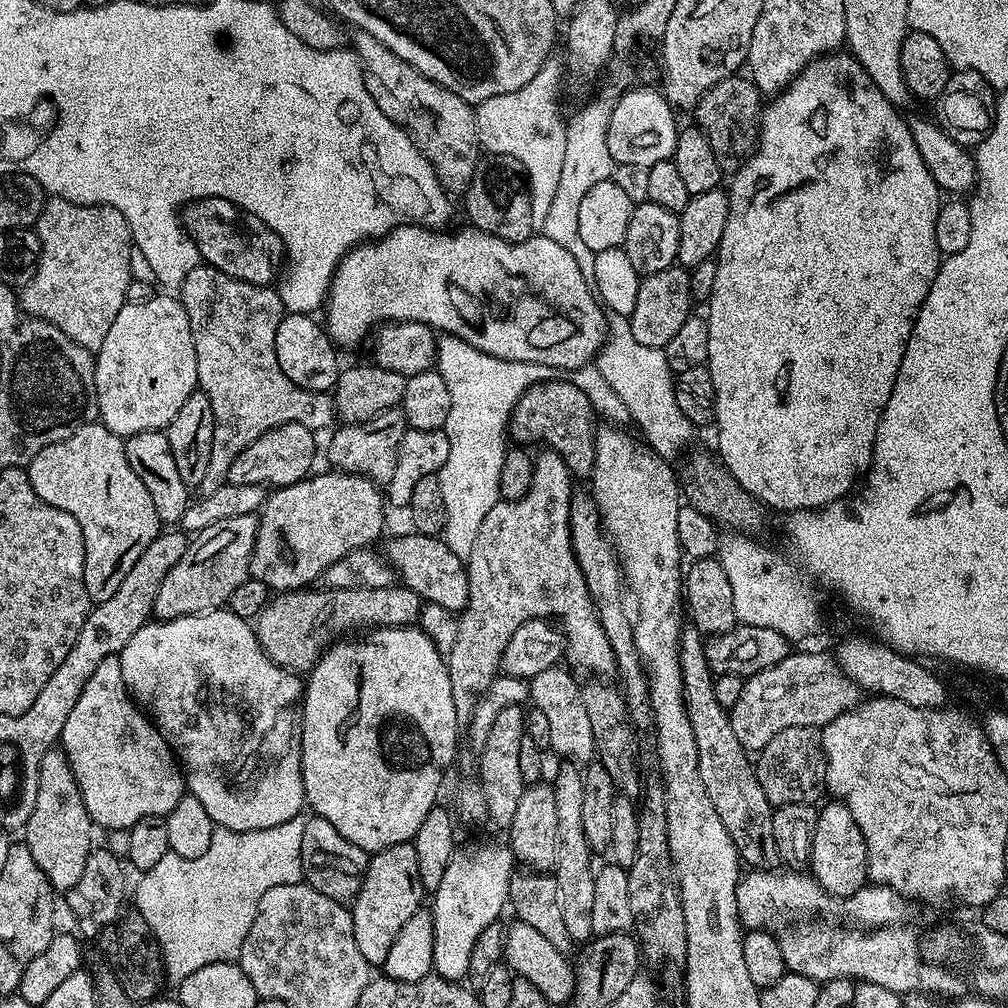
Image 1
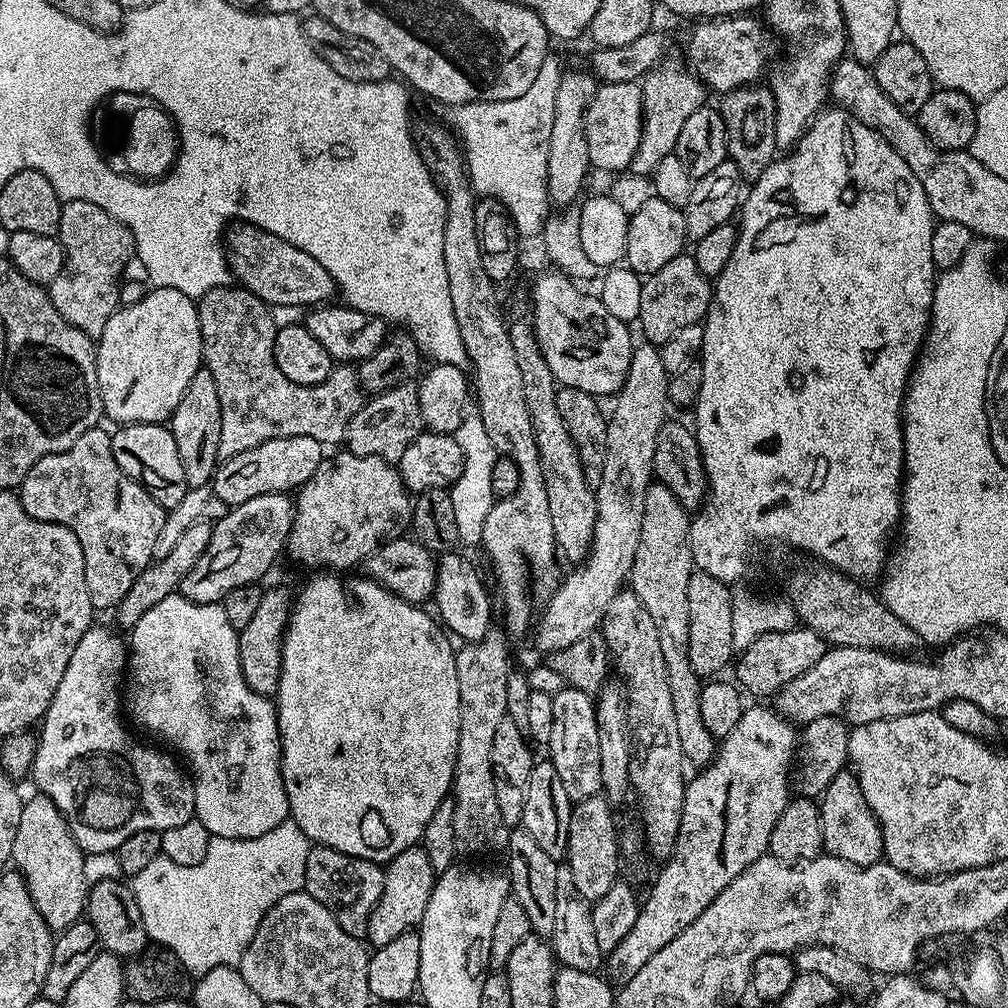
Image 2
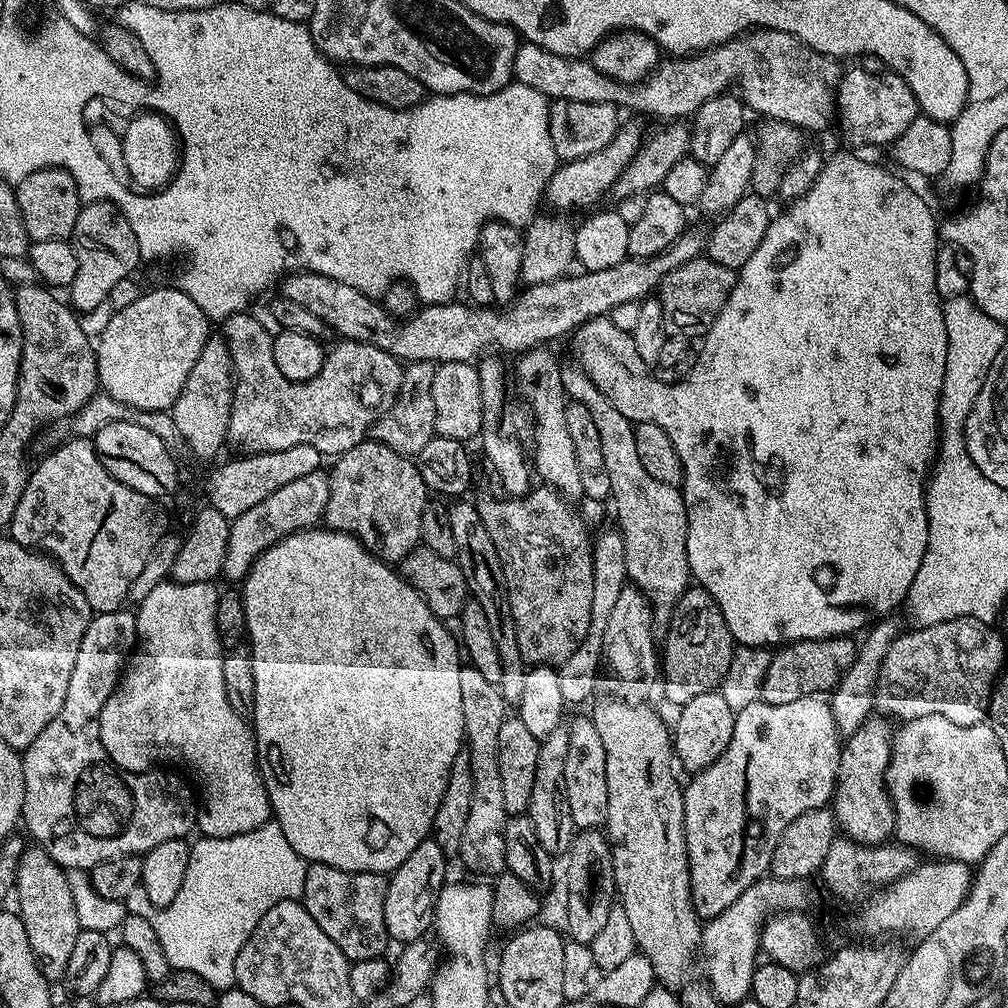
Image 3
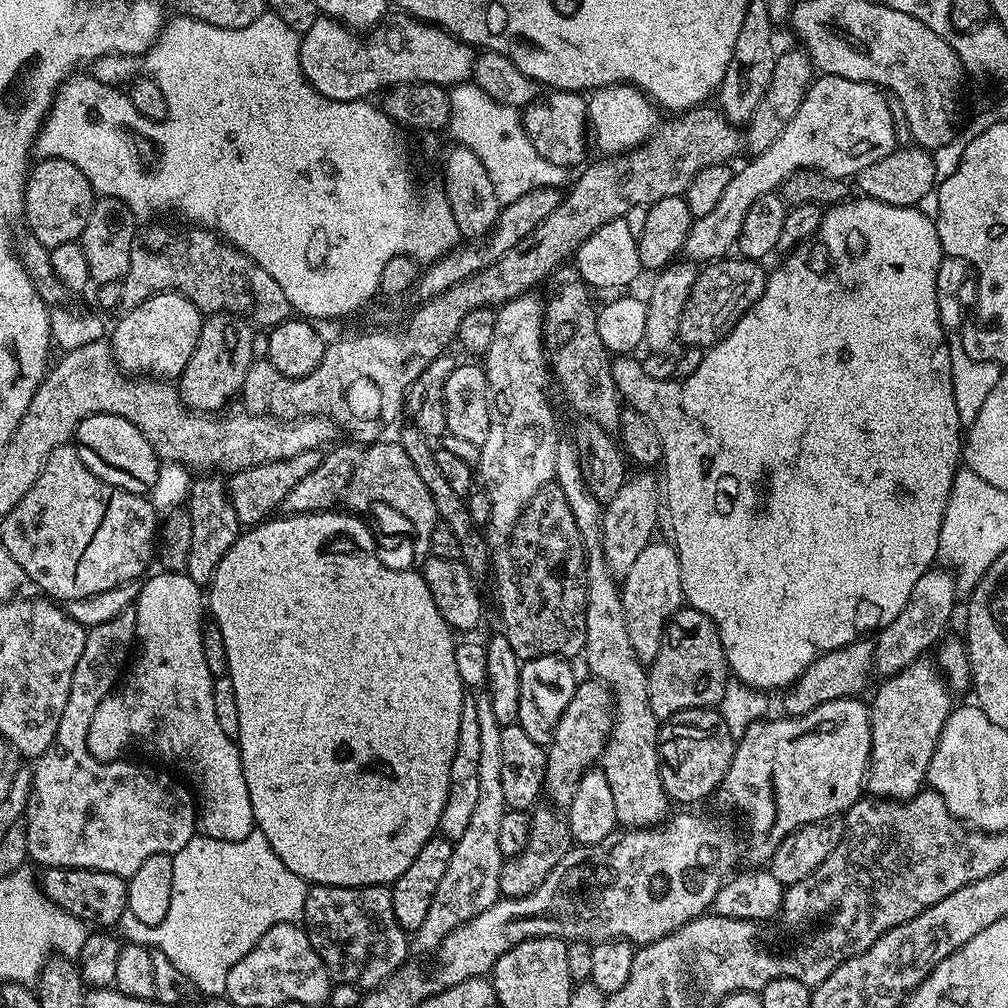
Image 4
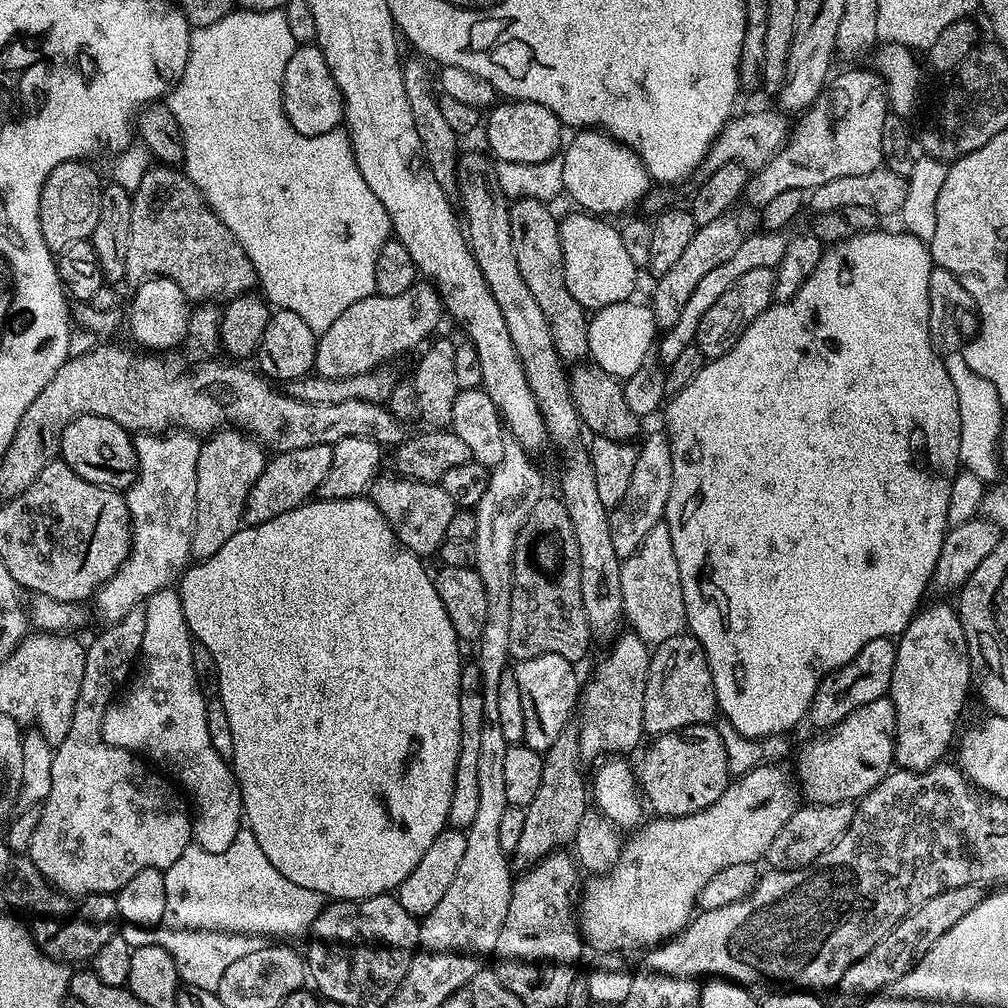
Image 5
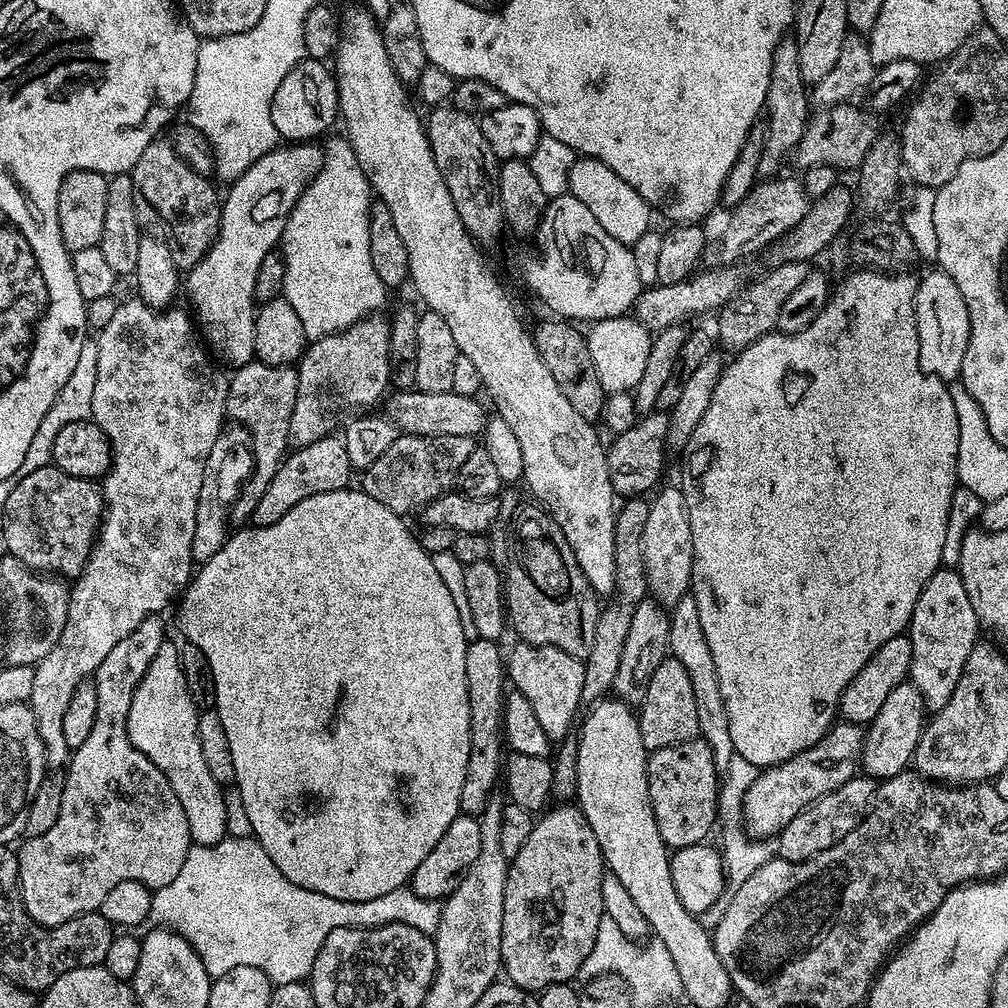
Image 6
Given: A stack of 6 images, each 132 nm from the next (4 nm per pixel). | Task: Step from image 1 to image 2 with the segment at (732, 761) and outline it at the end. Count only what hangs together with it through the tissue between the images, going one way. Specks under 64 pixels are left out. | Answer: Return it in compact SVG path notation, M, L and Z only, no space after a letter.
M654 482L646 490L646 506L642 514L642 538L638 542L638 554L634 554L634 566L630 577L630 591L638 598L638 602L642 602L642 606L646 606L646 614L650 614L650 618L654 622L654 626L658 626L658 642L662 646L662 659L666 662L666 678L670 678L670 698L674 701L674 719L678 725L678 738L682 742L682 754L685 761L696 763L696 766L707 766L711 764L713 756L718 751L718 740L710 734L710 730L706 730L706 722L702 722L702 702L700 701L700 690L702 687L702 677L696 673L694 666L690 666L690 601L686 593L690 590L690 578L694 571L692 563L692 551L690 550L690 519L689 509L682 506L682 502L678 502L678 498L674 498L674 494L670 494L670 490L665 484Z

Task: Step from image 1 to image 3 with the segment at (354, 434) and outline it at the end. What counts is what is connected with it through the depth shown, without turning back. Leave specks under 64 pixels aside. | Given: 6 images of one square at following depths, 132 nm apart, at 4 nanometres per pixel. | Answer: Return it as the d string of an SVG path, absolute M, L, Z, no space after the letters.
M413 360L404 368L404 377L400 383L400 393L389 408L380 413L376 423L370 429L371 439L390 446L398 454L409 458L415 456L436 435L434 422L434 370L436 364L431 360Z

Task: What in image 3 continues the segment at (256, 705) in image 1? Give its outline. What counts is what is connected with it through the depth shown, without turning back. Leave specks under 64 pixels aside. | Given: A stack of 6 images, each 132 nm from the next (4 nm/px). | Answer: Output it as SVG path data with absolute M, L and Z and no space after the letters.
M165 582L154 586L154 590L139 601L135 609L136 645L123 669L120 683L102 706L98 734L104 753L123 773L145 771L146 764L140 761L144 756L144 740L156 740L152 752L158 759L173 760L196 775L196 824L201 833L214 838L230 838L269 823L272 807L260 777L260 767L256 765L256 733L252 731L251 723L230 706L230 698L226 698L226 682L222 682L225 653L214 626L216 586L212 582Z

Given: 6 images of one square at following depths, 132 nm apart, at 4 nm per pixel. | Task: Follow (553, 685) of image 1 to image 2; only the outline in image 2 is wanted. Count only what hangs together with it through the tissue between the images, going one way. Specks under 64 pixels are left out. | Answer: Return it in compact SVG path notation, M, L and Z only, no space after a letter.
M565 686L552 695L554 702L554 727L550 729L550 738L546 745L554 770L562 778L568 795L573 801L585 800L602 792L602 762L598 746L598 722L596 705L589 693L571 686Z

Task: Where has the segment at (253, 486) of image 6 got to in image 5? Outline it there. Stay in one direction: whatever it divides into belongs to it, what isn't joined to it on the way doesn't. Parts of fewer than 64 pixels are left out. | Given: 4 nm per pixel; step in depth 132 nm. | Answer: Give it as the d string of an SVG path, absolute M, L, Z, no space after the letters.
M225 426L209 435L200 445L198 454L198 502L196 503L196 529L192 539L192 556L197 561L210 558L234 538L234 534L245 523L244 507L248 501L248 492L262 474L266 463L266 448L255 435L236 426Z

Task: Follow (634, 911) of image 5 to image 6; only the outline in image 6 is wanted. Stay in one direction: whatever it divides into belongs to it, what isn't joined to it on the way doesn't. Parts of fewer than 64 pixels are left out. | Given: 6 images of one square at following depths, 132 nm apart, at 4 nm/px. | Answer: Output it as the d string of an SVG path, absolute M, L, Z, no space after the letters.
M833 723L828 733L814 746L802 750L802 754L775 764L772 768L760 770L744 798L743 826L749 837L775 837L788 825L790 818L806 810L806 806L838 790L838 786L846 786L846 782L850 782L850 778L857 775L861 767L864 734L865 729L859 724Z

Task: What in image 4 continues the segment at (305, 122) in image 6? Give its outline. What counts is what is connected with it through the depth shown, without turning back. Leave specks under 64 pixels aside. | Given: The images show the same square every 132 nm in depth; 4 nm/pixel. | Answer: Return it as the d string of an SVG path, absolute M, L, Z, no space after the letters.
M407 14L389 15L387 19L376 25L367 33L368 40L357 34L353 29L331 18L317 18L314 26L306 30L300 37L300 65L302 74L322 94L331 100L350 102L371 97L371 92L379 93L394 84L442 84L455 86L473 79L472 68L476 64L477 53L472 45L462 42L458 37L451 36L445 28L437 24L427 24L417 16Z

